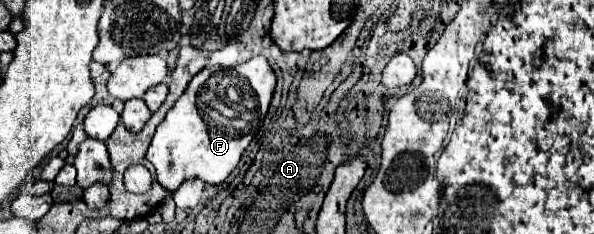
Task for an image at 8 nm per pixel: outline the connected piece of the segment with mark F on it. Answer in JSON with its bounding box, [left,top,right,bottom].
[146,56,276,193]

